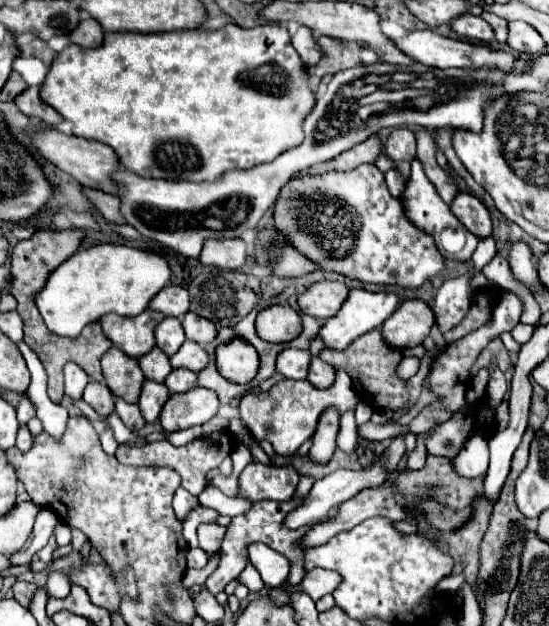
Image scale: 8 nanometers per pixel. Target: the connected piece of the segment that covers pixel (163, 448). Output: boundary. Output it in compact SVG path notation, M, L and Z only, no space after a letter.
M195 439L183 447L175 447L169 441L159 441L159 443L147 443L143 447L127 447L121 445L115 453L115 457L125 463L125 465L133 465L133 467L171 467L181 475L181 487L185 491L189 491L191 495L199 495L205 487L207 487L207 471L215 469L221 465L221 461L229 455L229 451L221 451L221 447L217 443L213 443L211 439Z

